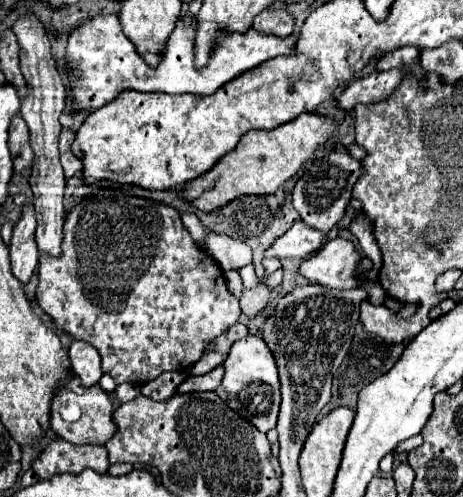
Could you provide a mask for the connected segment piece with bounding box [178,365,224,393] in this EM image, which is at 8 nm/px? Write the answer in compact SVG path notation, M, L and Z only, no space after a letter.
M216 367L212 369L208 375L200 375L200 377L188 377L180 387L178 393L194 393L194 391L216 391L216 387L220 385L224 375L224 367Z

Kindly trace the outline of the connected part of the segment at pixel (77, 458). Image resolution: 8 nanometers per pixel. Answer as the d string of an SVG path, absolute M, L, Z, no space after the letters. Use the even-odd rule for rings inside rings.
M64 439L50 443L42 457L32 465L40 479L48 479L56 473L80 473L84 469L94 469L98 473L108 471L108 453L102 445L76 447Z

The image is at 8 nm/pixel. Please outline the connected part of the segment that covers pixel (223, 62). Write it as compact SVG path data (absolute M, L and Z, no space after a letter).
M98 15L88 19L88 23L80 25L70 33L68 39L68 73L74 81L72 101L74 111L80 109L98 109L116 97L118 91L162 91L162 93L192 93L192 95L214 95L224 83L234 77L258 67L260 63L278 57L292 55L294 47L288 47L282 37L260 33L250 29L248 33L222 33L218 47L212 51L210 61L204 69L194 69L194 37L196 37L196 21L188 15L182 15L176 23L166 51L162 53L162 61L158 69L150 69L134 51L132 41L124 35L120 27L118 15Z

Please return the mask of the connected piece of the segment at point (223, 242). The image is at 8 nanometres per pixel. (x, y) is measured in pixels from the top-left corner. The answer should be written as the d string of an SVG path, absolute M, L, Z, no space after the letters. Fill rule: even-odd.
M208 233L206 235L206 253L220 265L222 271L240 269L252 263L252 249L232 237Z

